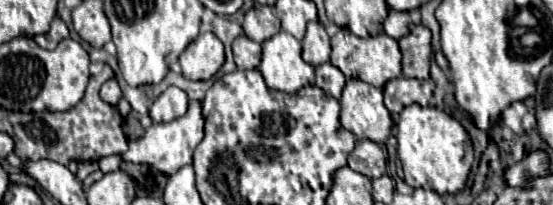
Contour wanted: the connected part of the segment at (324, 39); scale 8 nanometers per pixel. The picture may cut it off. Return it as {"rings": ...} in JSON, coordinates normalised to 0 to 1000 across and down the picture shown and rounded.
{"rings":[[[561,107],[546,195],[546,283],[564,312],[579,322],[597,283],[597,185],[579,107]]]}

